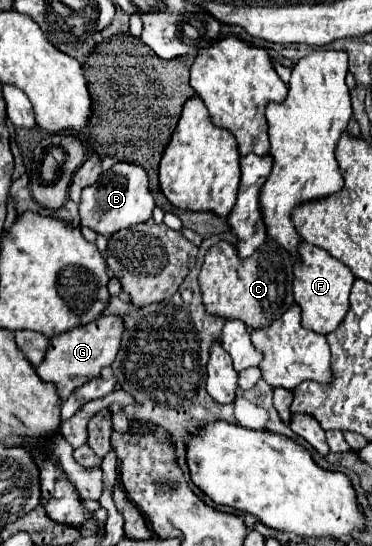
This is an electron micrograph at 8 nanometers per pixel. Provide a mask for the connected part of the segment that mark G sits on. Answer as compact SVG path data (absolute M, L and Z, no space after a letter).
M110 314L110 316L98 318L96 322L92 322L88 326L80 326L66 334L54 336L44 362L38 366L38 376L46 382L54 382L60 402L64 402L72 394L72 390L76 390L84 382L96 378L104 366L110 366L114 362L114 358L122 346L124 330L126 330L126 326L122 322L122 316Z

